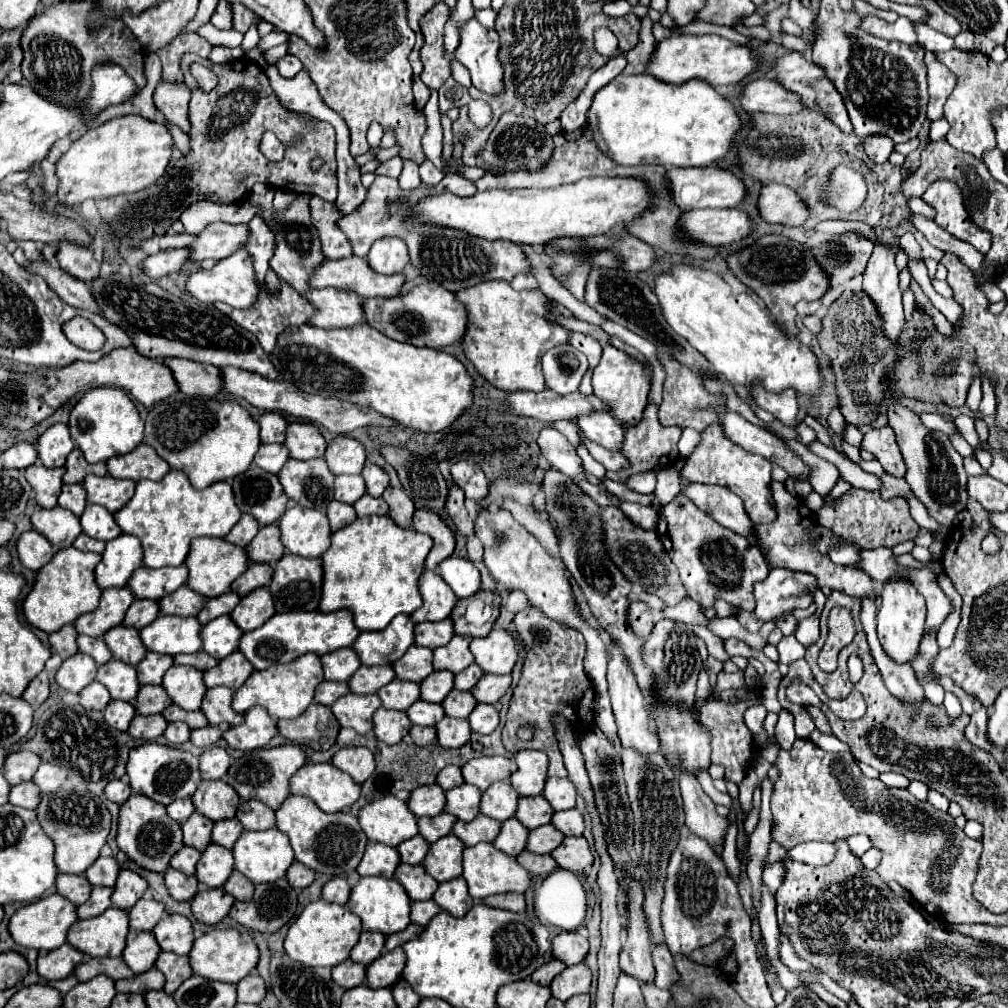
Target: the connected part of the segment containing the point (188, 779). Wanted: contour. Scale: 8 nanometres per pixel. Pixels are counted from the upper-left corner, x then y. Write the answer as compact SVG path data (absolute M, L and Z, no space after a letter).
M145 743L133 749L127 763L127 775L131 779L133 793L147 795L163 805L175 799L191 797L197 791L197 785L201 783L199 757L191 755L189 751L183 751L171 745L159 745L159 743Z

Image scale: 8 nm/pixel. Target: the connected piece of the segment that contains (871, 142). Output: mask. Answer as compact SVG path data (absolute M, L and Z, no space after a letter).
M879 135L867 137L867 139L863 141L863 147L865 147L865 153L867 153L875 163L885 163L885 161L889 161L889 155L891 155L891 151L893 151L891 139L879 137Z

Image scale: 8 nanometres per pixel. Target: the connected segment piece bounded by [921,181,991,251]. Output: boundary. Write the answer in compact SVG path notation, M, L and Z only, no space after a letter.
M935 181L923 193L921 199L937 211L935 223L939 227L943 227L945 231L949 231L955 239L977 247L977 251L991 247L991 235L973 225L973 221L969 219L965 207L963 207L961 191L955 183Z

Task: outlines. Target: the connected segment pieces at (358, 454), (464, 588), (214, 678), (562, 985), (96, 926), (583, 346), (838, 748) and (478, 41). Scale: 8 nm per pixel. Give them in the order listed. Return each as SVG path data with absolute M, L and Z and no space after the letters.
M337 435L325 451L325 461L335 475L355 475L365 465L365 445L353 437Z
M447 557L441 565L441 577L445 583L455 591L457 597L471 597L481 589L481 575L479 569L463 557Z
M235 651L229 657L225 657L219 663L219 667L213 667L213 669L209 669L205 673L205 685L209 689L217 687L217 685L225 685L225 687L231 687L235 691L235 689L239 689L243 685L243 681L249 679L249 675L253 671L255 669L245 659L245 655L241 655L241 651Z
M583 963L567 967L563 973L559 973L553 979L551 993L553 993L553 997L557 997L561 1001L567 1001L569 997L579 995L579 993L589 993L591 977L593 977L591 969Z
M109 907L103 915L77 921L67 935L67 943L89 957L117 957L123 953L129 933L129 913Z
M573 331L573 333L569 335L569 343L575 345L581 353L587 355L591 369L599 363L599 359L601 359L601 343L599 343L595 337L585 335L585 333L575 333L575 331Z
M815 729L815 731L811 733L811 741L813 741L815 745L819 745L821 749L831 751L831 753L849 751L849 747L847 747L843 741L839 741L835 735L831 735L831 733L821 733L819 729Z
M475 17L459 27L455 59L469 69L473 85L491 95L503 91L503 67L497 53L499 35L495 29L483 27Z

